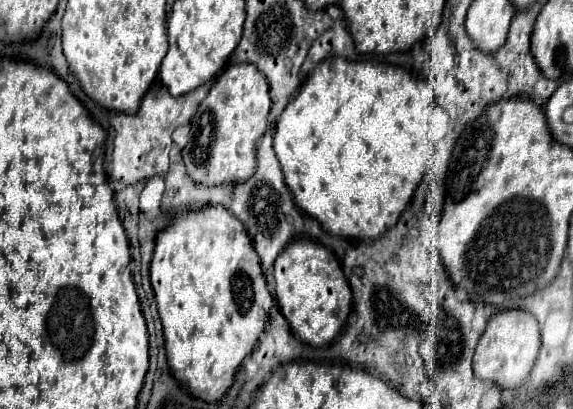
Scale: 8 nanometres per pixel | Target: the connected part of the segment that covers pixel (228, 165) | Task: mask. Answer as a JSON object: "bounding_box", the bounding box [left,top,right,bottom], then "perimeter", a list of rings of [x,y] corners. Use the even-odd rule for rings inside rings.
{"bounding_box":[183,63,271,185],"perimeter":[[[249,63],[229,65],[217,77],[191,121],[191,139],[183,149],[189,177],[205,185],[245,181],[255,165],[255,143],[265,133],[269,107],[271,97],[265,75]]]}

